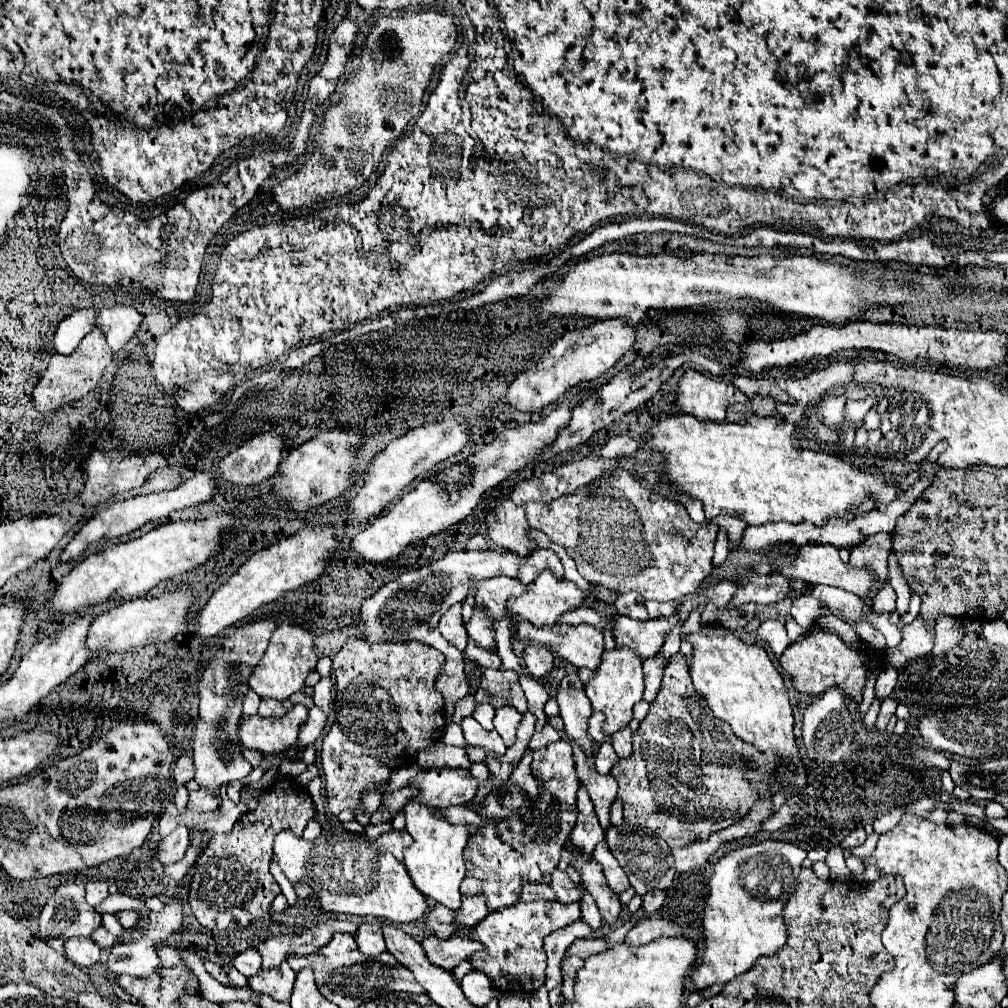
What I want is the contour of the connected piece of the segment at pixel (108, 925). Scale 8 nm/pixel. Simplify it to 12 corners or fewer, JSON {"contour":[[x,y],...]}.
{"contour":[[103,914],[103,928],[115,938],[123,934],[115,914]]}

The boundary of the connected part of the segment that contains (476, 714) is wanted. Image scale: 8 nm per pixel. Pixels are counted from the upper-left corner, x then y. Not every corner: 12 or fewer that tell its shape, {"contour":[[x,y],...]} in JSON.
{"contour":[[477,704],[473,716],[487,732],[493,730],[495,708]]}

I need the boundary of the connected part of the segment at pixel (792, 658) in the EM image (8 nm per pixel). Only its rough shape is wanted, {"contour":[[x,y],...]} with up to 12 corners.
{"contour":[[813,624],[779,658],[797,692],[861,704],[883,652]]}

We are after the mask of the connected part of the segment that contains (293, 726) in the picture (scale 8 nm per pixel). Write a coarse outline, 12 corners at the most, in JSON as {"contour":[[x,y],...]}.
{"contour":[[307,708],[239,718],[239,746],[279,754],[295,744]]}

